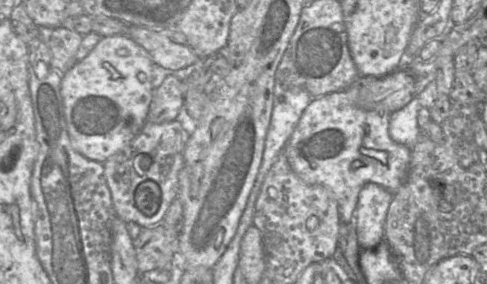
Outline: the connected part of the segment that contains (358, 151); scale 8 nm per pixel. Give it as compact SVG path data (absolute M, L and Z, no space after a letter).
M337 91L328 93L321 97L315 97L312 99L311 103L307 106L307 108L304 110L295 130L293 131L292 135L290 136L289 140L287 141L283 152L285 153L287 160L292 168L292 170L306 183L312 184L312 185L321 185L326 188L328 188L333 196L335 197L337 203L338 203L338 211L340 214L340 221L341 221L341 227L343 226L351 226L353 223L353 220L355 220L355 210L358 203L358 196L361 191L361 189L369 182L377 183L380 186L384 187L391 193L395 194L398 189L401 187L401 185L404 183L408 168L411 160L411 148L399 144L392 140L392 138L389 135L389 122L390 122L390 114L383 114L375 111L367 111L364 109L361 109L354 104L352 104L350 101L348 101L345 98L345 94L343 91Z

